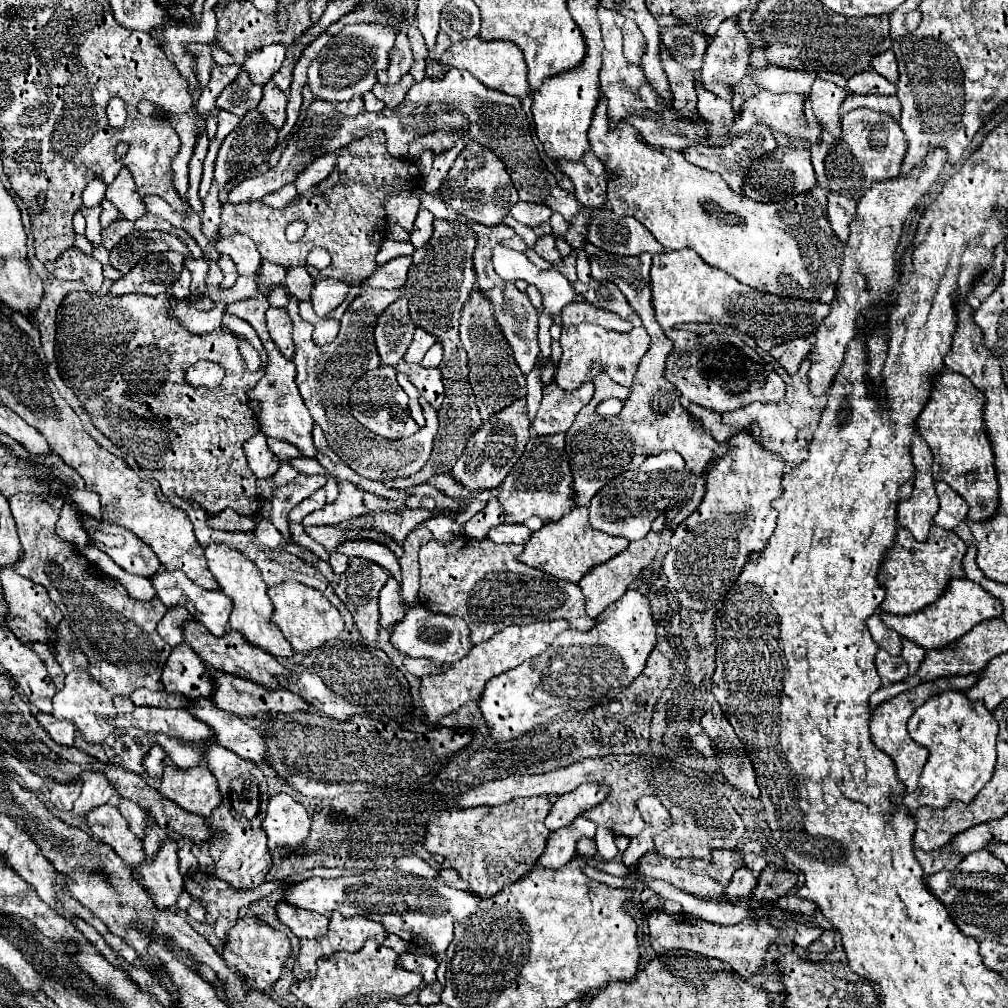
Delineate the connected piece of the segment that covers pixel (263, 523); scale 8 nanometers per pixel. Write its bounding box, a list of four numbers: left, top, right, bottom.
[253,519,281,549]

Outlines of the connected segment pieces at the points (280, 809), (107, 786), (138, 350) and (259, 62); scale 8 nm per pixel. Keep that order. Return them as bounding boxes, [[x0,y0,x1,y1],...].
[[263,793,311,855],[73,769,115,815],[43,291,265,515],[243,45,287,85]]

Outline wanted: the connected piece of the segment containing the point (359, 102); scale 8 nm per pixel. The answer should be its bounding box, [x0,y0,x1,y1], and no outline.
[335,97,363,117]

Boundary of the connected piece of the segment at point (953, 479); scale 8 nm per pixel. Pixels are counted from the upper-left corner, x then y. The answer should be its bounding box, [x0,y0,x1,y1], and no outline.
[917,371,999,521]

